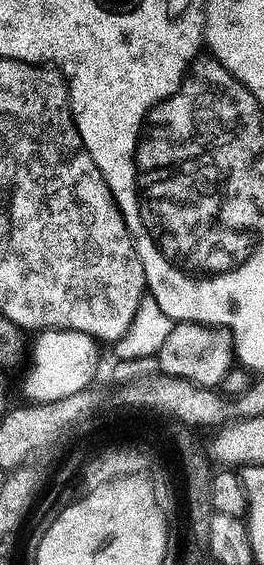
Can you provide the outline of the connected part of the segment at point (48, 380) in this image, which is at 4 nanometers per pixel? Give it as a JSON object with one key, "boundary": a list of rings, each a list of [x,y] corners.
{"boundary":[[[46,330],[32,343],[34,364],[26,375],[26,384],[22,389],[31,404],[44,404],[63,401],[81,391],[86,391],[94,383],[94,374],[98,371],[99,342],[91,335],[76,331]]]}

